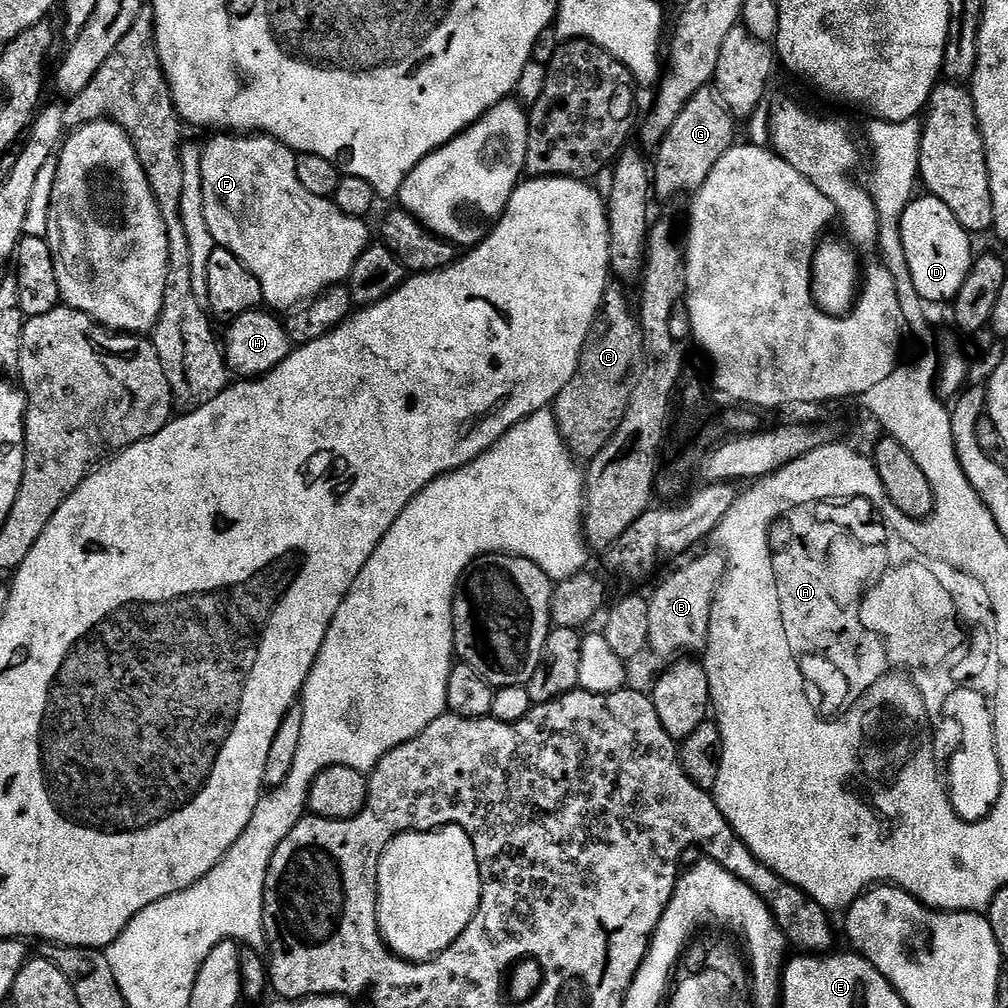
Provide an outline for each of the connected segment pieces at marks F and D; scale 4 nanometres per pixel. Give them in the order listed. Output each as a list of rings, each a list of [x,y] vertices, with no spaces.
[[[216,134],[213,136],[216,137],[208,145],[205,143],[200,150],[202,154],[202,198],[206,206],[206,226],[210,226],[210,234],[216,239],[217,245],[230,250],[230,254],[234,254],[240,259],[248,267],[250,274],[254,274],[254,278],[258,278],[258,282],[262,286],[264,304],[277,313],[284,311],[287,313],[289,310],[301,307],[307,301],[316,299],[328,289],[343,285],[354,270],[354,262],[358,262],[358,258],[368,249],[370,237],[368,237],[368,228],[364,225],[365,221],[359,216],[350,216],[342,210],[338,210],[338,206],[333,204],[327,196],[310,194],[310,190],[306,190],[306,186],[302,186],[302,182],[298,182],[297,153],[282,142],[275,140],[273,136],[263,134]]]
[[[917,195],[902,214],[901,238],[914,289],[925,305],[947,305],[955,300],[958,290],[962,290],[962,282],[966,282],[966,274],[972,269],[974,251],[973,237],[960,225],[958,218],[954,218],[950,208],[936,196]]]

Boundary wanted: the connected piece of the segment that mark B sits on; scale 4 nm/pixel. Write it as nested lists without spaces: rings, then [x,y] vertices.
[[[723,551],[704,552],[697,560],[689,562],[685,568],[668,576],[650,596],[650,634],[648,648],[661,662],[679,657],[683,648],[696,648],[707,645],[710,610],[716,600],[716,591],[720,588],[720,579],[724,577],[726,557]]]

